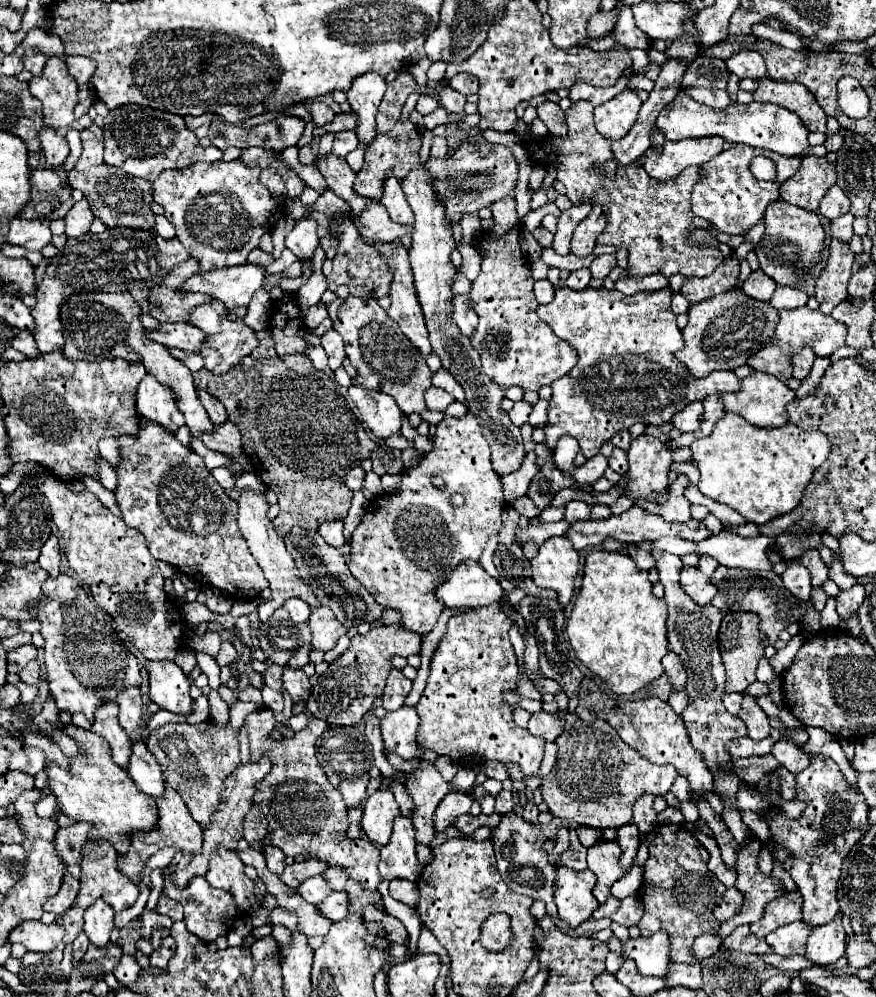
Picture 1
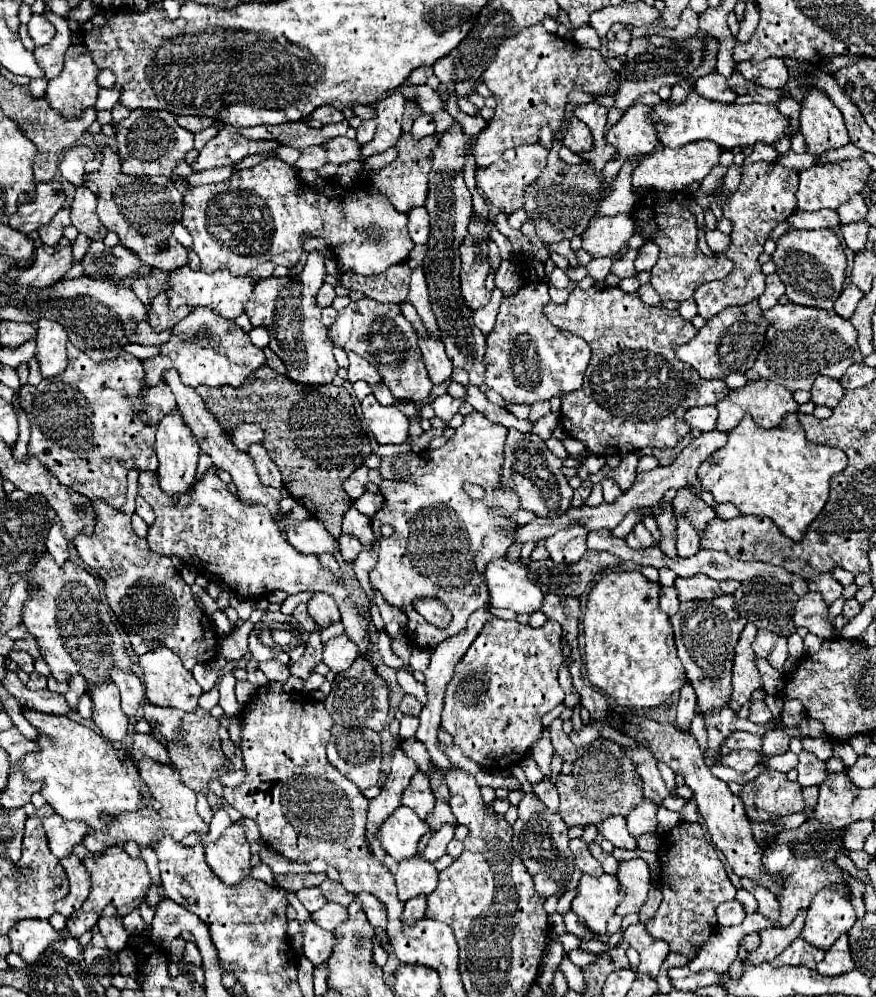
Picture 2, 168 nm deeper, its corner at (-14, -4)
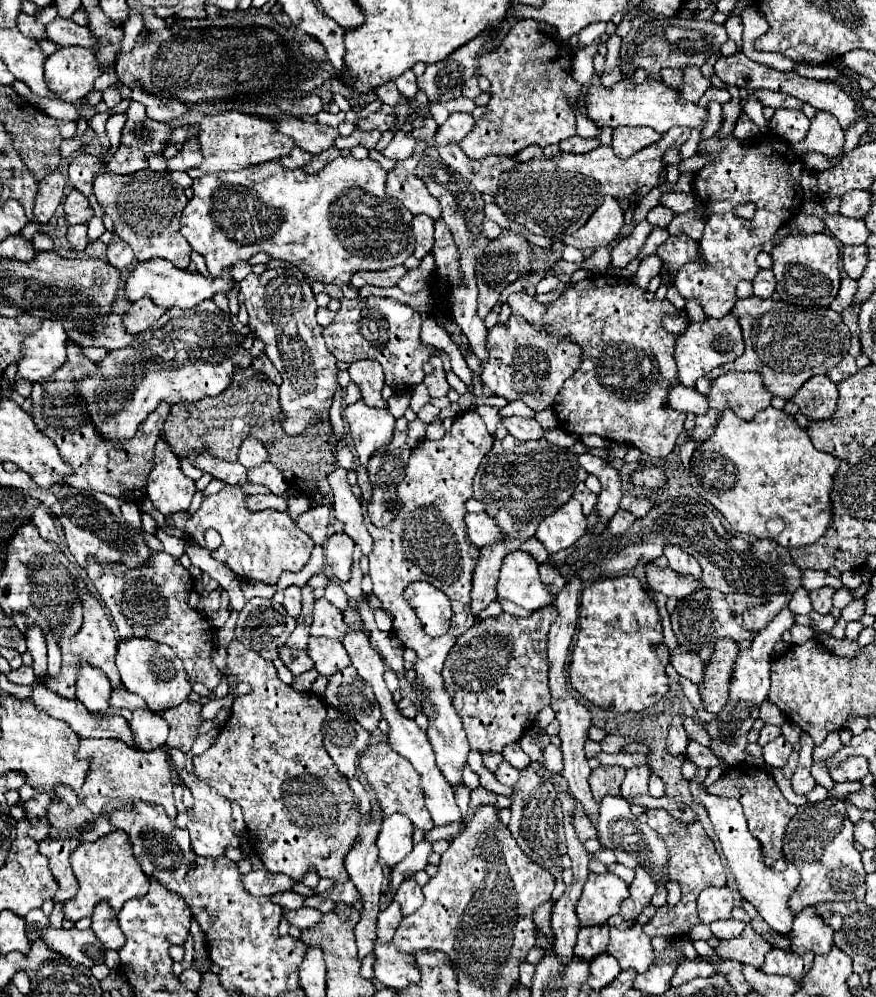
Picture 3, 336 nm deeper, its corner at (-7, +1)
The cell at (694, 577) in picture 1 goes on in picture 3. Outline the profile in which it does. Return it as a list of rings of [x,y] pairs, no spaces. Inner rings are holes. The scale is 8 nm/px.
[[[647,563],[645,565],[645,573],[647,573],[647,585],[657,591],[657,593],[663,593],[663,595],[673,595],[677,599],[683,599],[685,595],[693,593],[695,591],[695,579],[693,577],[685,577],[681,579],[677,573],[673,573],[671,567],[667,569],[661,569],[653,563]]]

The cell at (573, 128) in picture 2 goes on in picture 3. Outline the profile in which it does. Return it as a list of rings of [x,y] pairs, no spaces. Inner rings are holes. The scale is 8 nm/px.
[[[577,135],[559,143],[559,149],[565,153],[589,153],[591,149],[597,149],[597,147],[599,147],[599,139],[583,139]]]

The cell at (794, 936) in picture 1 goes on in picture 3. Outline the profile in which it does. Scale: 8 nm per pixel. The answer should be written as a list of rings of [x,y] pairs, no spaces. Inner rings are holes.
[[[771,949],[765,957],[765,965],[761,967],[763,973],[769,975],[789,975],[795,981],[801,981],[803,975],[811,969],[813,965],[813,957],[811,953],[805,955],[797,955],[793,951],[783,951],[783,949]]]

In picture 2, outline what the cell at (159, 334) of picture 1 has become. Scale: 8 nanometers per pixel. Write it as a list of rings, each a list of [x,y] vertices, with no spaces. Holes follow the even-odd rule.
[[[140,322],[138,324],[138,332],[130,338],[130,342],[136,342],[136,344],[144,344],[144,346],[154,346],[154,344],[164,344],[170,340],[170,330],[164,330],[164,332],[154,332],[152,326],[148,322]]]

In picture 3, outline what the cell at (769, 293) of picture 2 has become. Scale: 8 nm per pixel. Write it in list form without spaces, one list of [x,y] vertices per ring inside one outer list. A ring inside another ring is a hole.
[[[761,269],[757,273],[757,277],[753,279],[753,293],[757,297],[771,297],[775,291],[775,279],[773,279],[773,271],[765,271]]]

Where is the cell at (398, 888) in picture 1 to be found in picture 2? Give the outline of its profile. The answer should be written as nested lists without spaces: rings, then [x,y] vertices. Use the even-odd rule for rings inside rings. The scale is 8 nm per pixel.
[[[418,896],[418,898],[410,898],[410,902],[404,904],[404,912],[402,912],[402,920],[406,924],[414,924],[416,920],[424,918],[426,914],[426,896]]]

